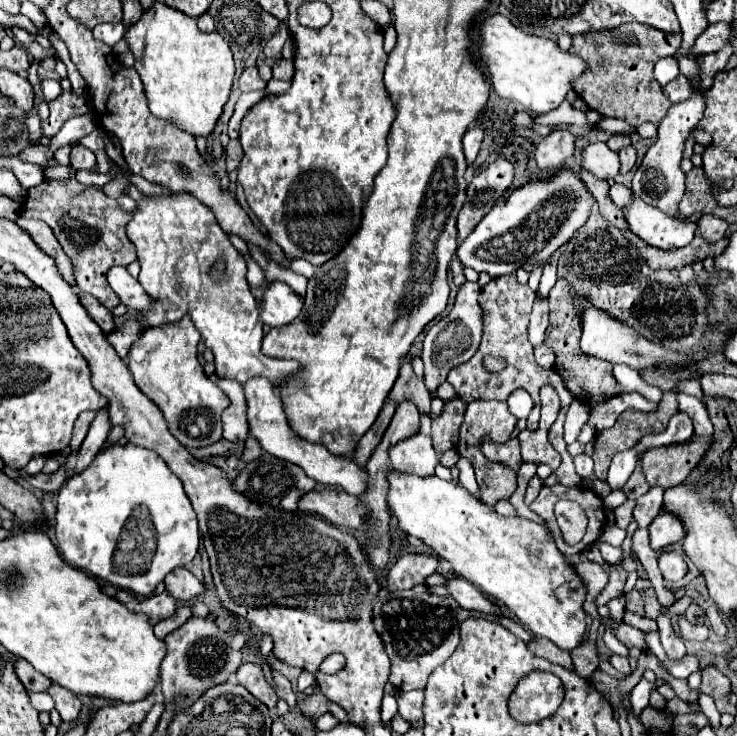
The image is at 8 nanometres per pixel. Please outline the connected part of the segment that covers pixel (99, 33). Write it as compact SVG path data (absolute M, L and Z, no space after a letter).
M97 24L91 32L93 32L95 40L101 40L109 46L115 46L123 38L125 26L123 24Z

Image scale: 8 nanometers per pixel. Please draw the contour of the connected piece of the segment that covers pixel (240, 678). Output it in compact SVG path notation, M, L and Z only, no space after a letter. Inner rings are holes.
M241 664L241 668L237 670L235 674L235 680L245 686L257 700L261 700L271 712L277 712L275 710L275 704L277 704L277 694L275 690L267 684L265 676L263 676L263 670L261 670L261 664Z

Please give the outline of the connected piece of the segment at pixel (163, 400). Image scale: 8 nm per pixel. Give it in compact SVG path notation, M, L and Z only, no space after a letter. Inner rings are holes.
M185 316L175 324L149 328L141 334L141 340L137 340L137 344L133 344L129 352L129 370L133 374L137 388L159 406L169 424L171 434L177 436L177 440L187 448L197 448L199 440L197 436L189 434L189 420L197 414L205 414L203 408L229 406L229 398L221 392L221 388L215 382L211 382L205 376L203 366L197 360L199 340L199 332L193 328L189 316Z

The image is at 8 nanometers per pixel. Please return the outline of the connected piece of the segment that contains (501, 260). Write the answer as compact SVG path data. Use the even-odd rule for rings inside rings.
M559 170L549 180L531 180L515 188L505 206L493 206L463 240L463 246L459 244L455 256L463 266L487 272L491 278L511 274L517 268L545 264L587 222L593 204L593 196L571 170Z

